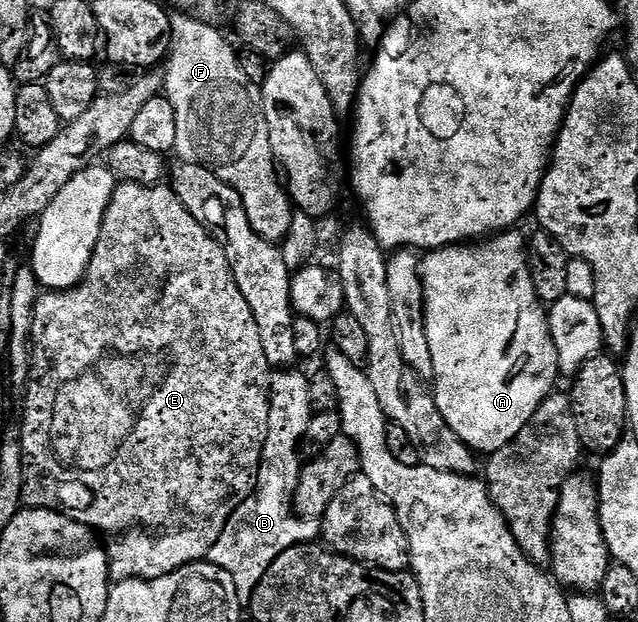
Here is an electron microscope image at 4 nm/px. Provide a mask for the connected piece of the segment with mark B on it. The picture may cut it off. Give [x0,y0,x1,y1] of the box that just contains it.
[208,368,320,603]

